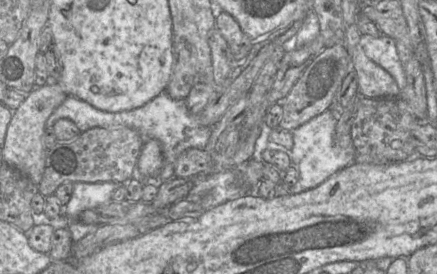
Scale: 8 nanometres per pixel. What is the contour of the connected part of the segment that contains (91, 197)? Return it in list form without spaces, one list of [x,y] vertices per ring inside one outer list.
[[[75,182],[73,183],[73,191],[69,202],[63,207],[63,216],[59,221],[47,221],[55,223],[55,226],[65,226],[71,233],[72,241],[78,242],[90,233],[97,231],[98,225],[84,224],[79,220],[79,215],[88,209],[94,209],[105,205],[111,201],[112,194],[119,184],[115,182]]]

